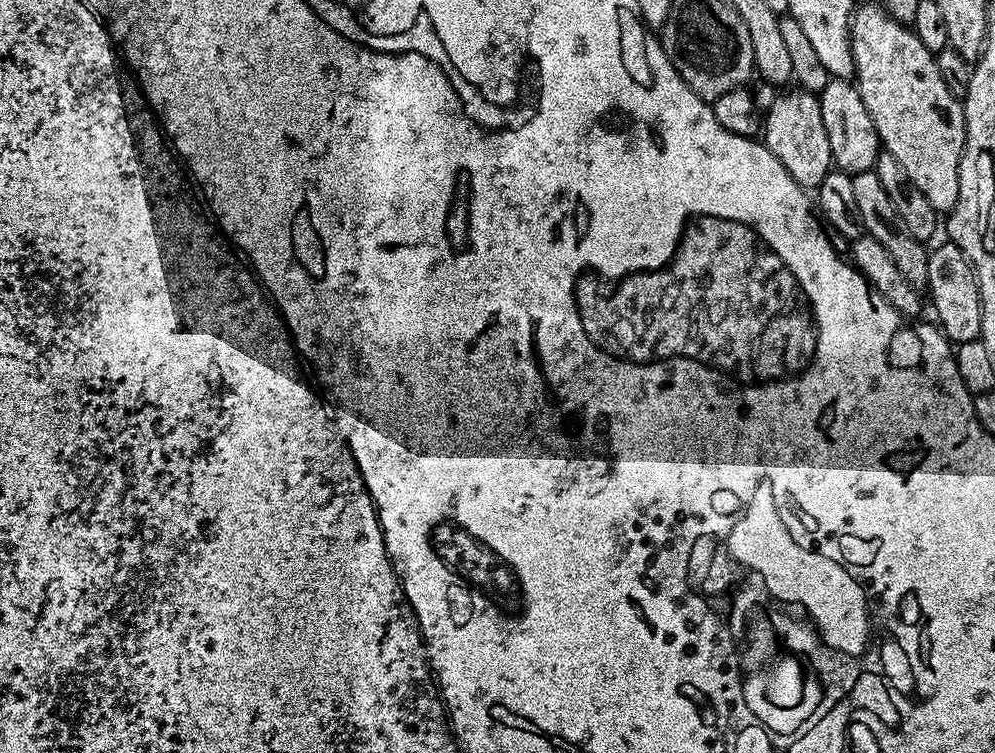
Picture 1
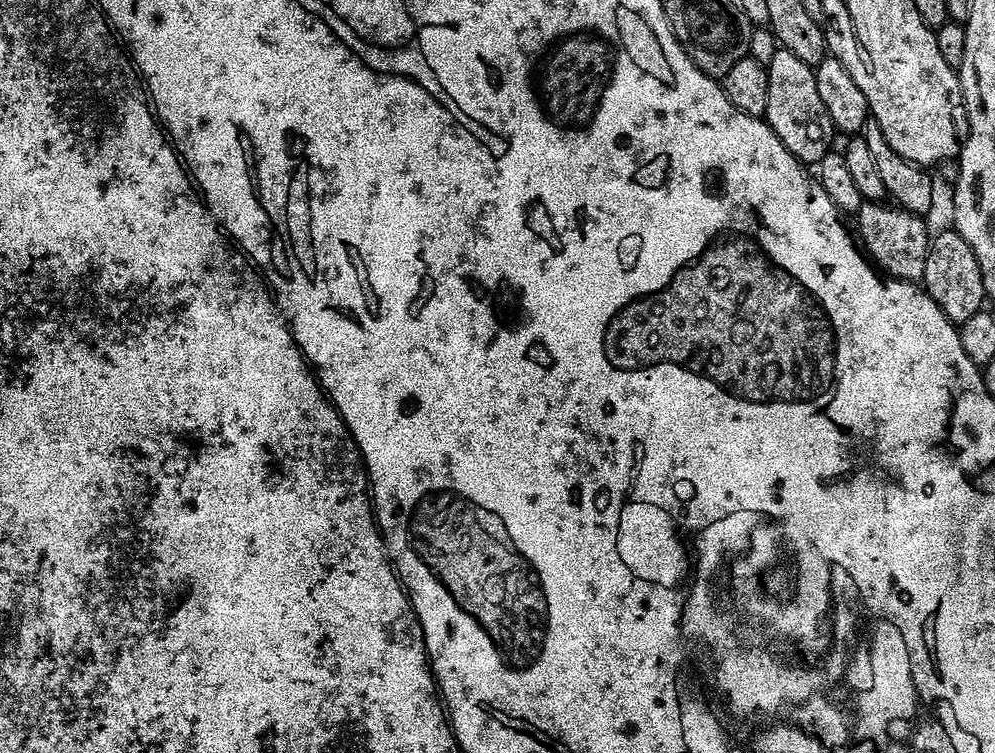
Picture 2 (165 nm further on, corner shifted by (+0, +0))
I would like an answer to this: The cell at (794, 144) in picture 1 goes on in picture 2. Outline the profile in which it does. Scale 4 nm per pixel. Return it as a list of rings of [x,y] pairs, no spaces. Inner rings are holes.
[[[777,47],[774,58],[768,63],[770,91],[766,101],[766,114],[763,119],[774,130],[778,142],[794,154],[794,158],[805,166],[819,165],[822,157],[833,147],[832,136],[837,135],[832,125],[830,110],[818,95],[818,82],[813,65],[802,62],[802,58],[790,54],[790,50]]]

